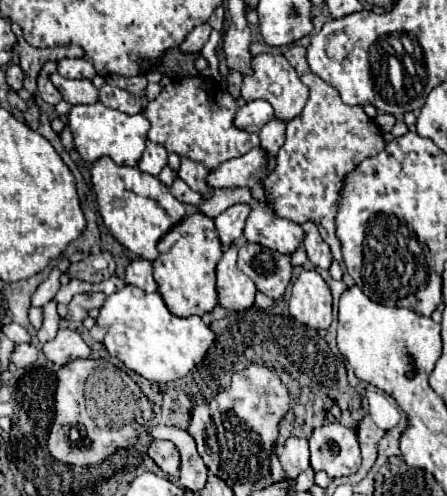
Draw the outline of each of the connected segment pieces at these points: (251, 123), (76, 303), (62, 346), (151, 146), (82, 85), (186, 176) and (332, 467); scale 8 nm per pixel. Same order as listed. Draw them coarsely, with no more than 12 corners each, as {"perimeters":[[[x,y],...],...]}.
{"perimeters":[[[249,101],[237,111],[235,125],[257,133],[271,119],[267,101]],[[103,293],[75,295],[67,305],[67,321],[81,323],[93,307],[101,307]],[[59,329],[43,345],[57,365],[89,357],[91,349],[77,331]],[[147,141],[139,169],[159,175],[167,165],[165,147]],[[53,73],[63,99],[71,105],[97,103],[91,81],[73,81]],[[181,159],[179,177],[201,197],[209,199],[209,171],[189,159]],[[341,423],[315,429],[313,471],[353,475],[361,465],[357,433]]]}

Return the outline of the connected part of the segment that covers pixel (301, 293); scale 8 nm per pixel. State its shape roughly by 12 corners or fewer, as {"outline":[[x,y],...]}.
{"outline":[[315,269],[293,283],[289,311],[317,331],[331,325],[331,291]]}

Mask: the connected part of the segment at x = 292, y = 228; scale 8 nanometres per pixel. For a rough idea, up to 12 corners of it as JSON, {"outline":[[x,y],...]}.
{"outline":[[253,205],[245,239],[291,255],[305,239],[301,225]]}

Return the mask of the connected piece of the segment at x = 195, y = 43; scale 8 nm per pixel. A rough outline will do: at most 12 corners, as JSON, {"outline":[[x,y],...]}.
{"outline":[[209,23],[195,27],[181,43],[181,51],[199,53],[211,35]]}

